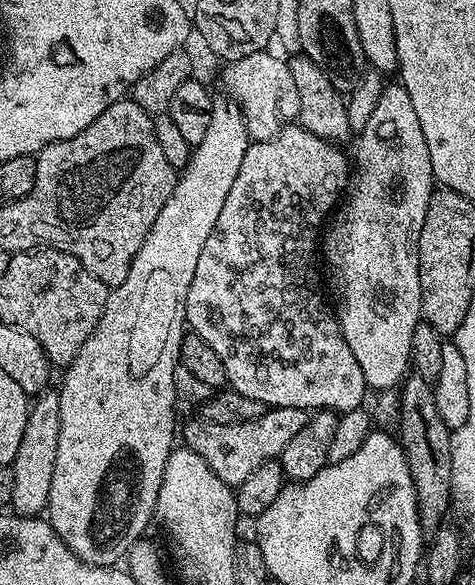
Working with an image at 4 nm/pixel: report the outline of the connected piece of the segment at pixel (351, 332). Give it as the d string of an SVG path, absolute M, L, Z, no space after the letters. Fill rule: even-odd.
M388 83L384 87L381 99L377 101L377 107L373 109L373 115L369 118L365 130L357 133L356 140L359 141L355 144L355 156L353 152L353 179L349 184L351 201L347 205L344 203L334 213L333 219L330 221L330 224L332 223L331 229L329 229L329 224L321 240L321 256L322 259L323 256L327 259L327 272L331 275L331 284L335 287L336 298L339 299L339 308L337 304L339 325L343 331L345 342L349 342L349 350L353 350L358 375L361 377L362 383L364 380L371 388L385 388L381 390L391 390L394 384L395 387L402 385L406 370L411 368L412 334L416 326L421 323L423 314L423 303L421 302L423 291L421 290L421 278L419 277L419 239L421 238L421 226L425 226L425 210L429 210L429 198L433 191L432 185L436 183L433 166L429 162L429 146L425 146L425 134L421 130L421 121L417 118L417 113L413 111L413 102L407 91L404 90L402 83L394 83Z

